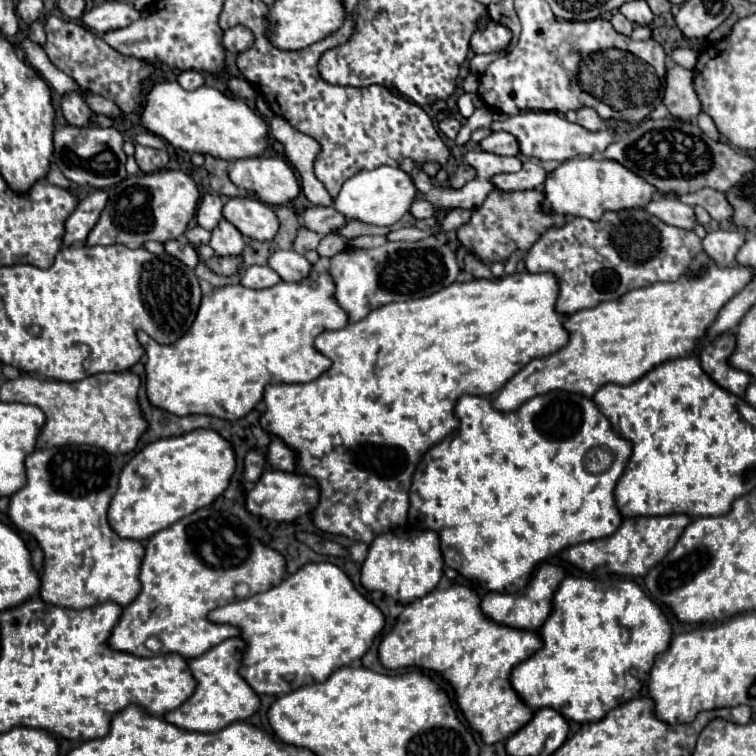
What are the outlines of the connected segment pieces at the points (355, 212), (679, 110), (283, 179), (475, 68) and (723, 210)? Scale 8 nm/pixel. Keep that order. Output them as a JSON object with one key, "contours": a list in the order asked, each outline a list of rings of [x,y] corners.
{"contours":[[[[377,167],[373,171],[359,171],[347,179],[335,197],[333,207],[349,221],[357,219],[367,225],[393,225],[409,211],[415,195],[417,189],[413,179],[405,171],[397,167]]],[[[679,65],[669,67],[667,71],[667,93],[663,105],[669,113],[681,121],[695,119],[701,113],[701,101],[693,91],[693,71]]],[[[249,157],[249,159],[237,159],[231,165],[231,181],[247,191],[253,191],[263,203],[267,205],[285,205],[289,201],[293,201],[301,187],[297,181],[297,175],[293,171],[293,167],[279,159],[279,157]]],[[[489,53],[489,55],[475,55],[471,61],[469,61],[469,69],[471,69],[471,73],[475,73],[475,75],[479,75],[479,73],[483,73],[483,69],[495,59],[495,57],[499,57],[497,53]]],[[[701,189],[701,191],[695,191],[695,193],[689,193],[689,195],[681,195],[679,201],[695,207],[695,205],[701,205],[705,207],[705,211],[715,219],[715,221],[723,221],[723,219],[729,219],[731,217],[731,205],[727,205],[727,199],[723,193],[715,191],[715,189]]]]}

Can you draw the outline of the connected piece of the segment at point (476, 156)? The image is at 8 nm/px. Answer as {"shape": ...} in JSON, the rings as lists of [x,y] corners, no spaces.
{"shape":[[[469,151],[465,155],[465,161],[475,167],[477,179],[491,179],[497,173],[515,173],[521,169],[519,157],[501,157],[495,153],[485,151]]]}

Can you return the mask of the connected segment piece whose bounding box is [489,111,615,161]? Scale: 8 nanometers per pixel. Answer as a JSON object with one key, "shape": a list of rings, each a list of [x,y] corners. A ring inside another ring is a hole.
{"shape":[[[529,111],[529,113],[519,113],[519,115],[508,116],[503,121],[494,120],[489,125],[491,131],[507,131],[511,133],[521,149],[521,155],[525,157],[533,157],[539,161],[567,161],[575,155],[595,155],[595,153],[603,153],[607,149],[607,145],[611,145],[613,139],[613,131],[599,131],[599,133],[591,133],[587,129],[583,129],[577,123],[569,123],[565,117],[553,113],[553,111]]]}

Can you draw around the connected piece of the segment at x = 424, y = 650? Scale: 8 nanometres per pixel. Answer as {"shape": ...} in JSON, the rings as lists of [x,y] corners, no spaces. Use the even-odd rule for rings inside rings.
{"shape":[[[451,585],[447,589],[435,589],[429,595],[403,607],[401,615],[397,617],[397,623],[379,645],[379,661],[385,669],[419,667],[439,673],[453,687],[457,705],[463,711],[469,725],[481,735],[483,743],[493,745],[511,737],[511,733],[519,731],[531,719],[533,711],[517,697],[509,683],[509,675],[511,669],[527,657],[531,657],[541,643],[543,641],[535,631],[513,629],[487,619],[479,609],[479,595],[475,591],[471,591],[465,585]]]}

